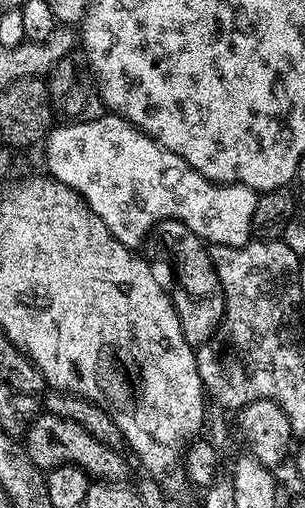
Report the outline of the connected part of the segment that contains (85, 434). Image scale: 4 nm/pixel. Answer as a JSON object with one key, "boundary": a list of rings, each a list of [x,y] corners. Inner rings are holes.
{"boundary":[[[39,414],[29,425],[25,439],[27,457],[41,469],[50,470],[72,464],[86,472],[92,481],[122,485],[128,483],[126,455],[123,452],[114,452],[109,446],[105,446],[105,442],[97,442],[97,438],[93,438],[89,430],[77,426],[77,422],[69,422],[50,414]]]}

